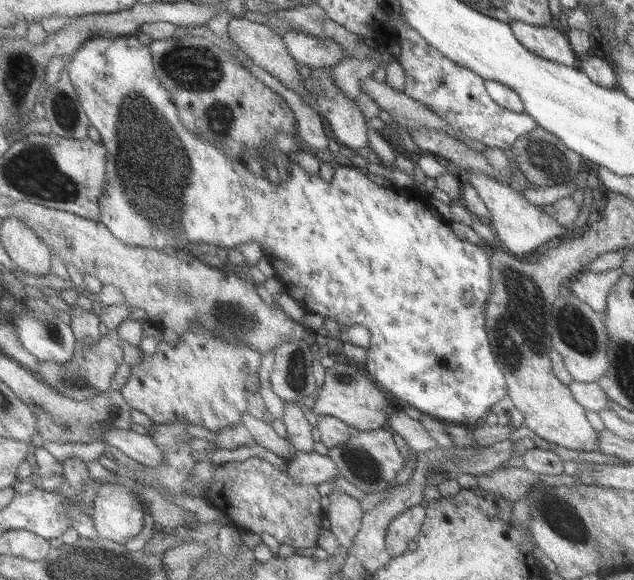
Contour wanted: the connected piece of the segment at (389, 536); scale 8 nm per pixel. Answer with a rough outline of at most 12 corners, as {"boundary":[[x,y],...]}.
{"boundary":[[422,503],[390,521],[384,546],[390,558],[407,550],[419,535]]}

